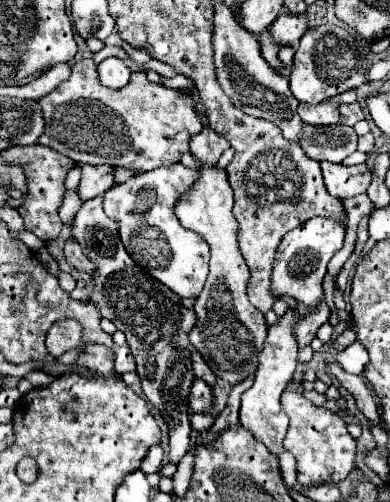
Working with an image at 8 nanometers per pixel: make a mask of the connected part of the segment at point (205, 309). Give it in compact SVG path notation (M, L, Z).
M209 126L201 134L191 138L191 154L203 162L203 174L197 184L187 192L185 200L175 206L175 214L187 230L203 236L211 248L211 272L203 292L197 296L193 310L197 312L197 328L189 334L193 346L203 354L209 368L229 384L239 384L259 366L259 354L267 338L265 316L249 302L247 284L251 270L237 248L237 220L231 214L233 190L225 172L217 172L211 166L229 148L227 138L219 136Z

